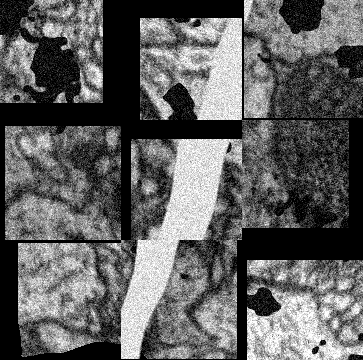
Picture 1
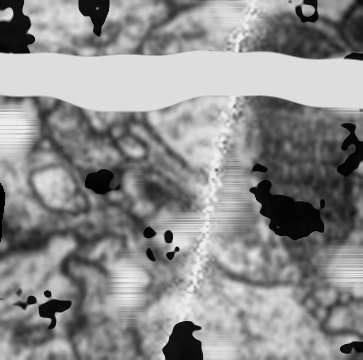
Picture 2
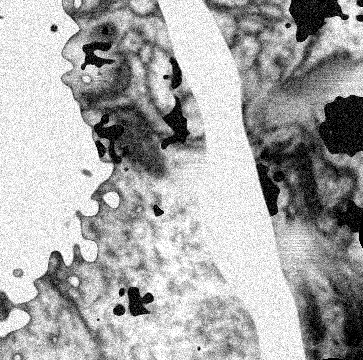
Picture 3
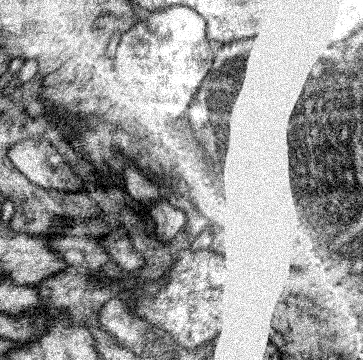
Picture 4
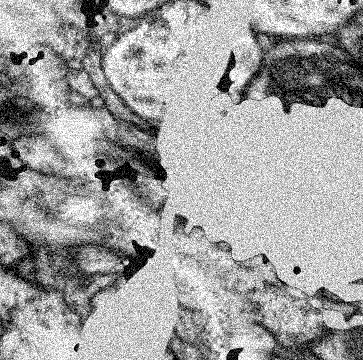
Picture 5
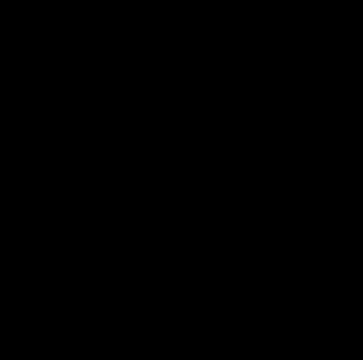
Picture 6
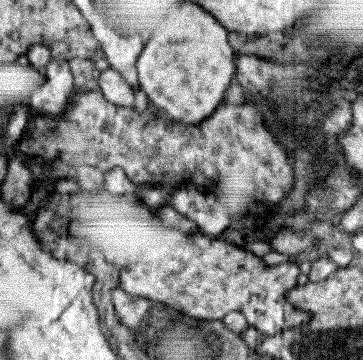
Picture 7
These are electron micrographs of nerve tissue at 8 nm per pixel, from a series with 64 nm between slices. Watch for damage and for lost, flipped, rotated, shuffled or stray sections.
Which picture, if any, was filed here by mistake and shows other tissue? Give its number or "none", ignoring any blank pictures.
3

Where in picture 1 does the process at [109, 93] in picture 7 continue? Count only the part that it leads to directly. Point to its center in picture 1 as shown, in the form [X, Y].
[92, 72]

